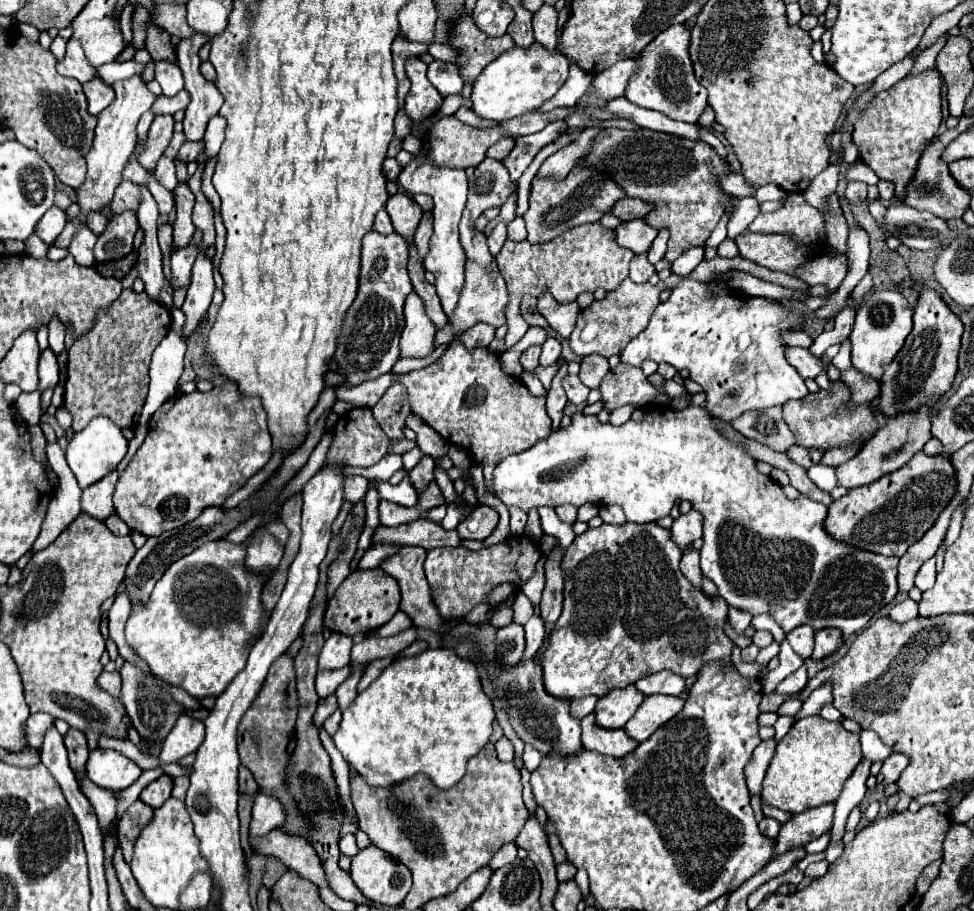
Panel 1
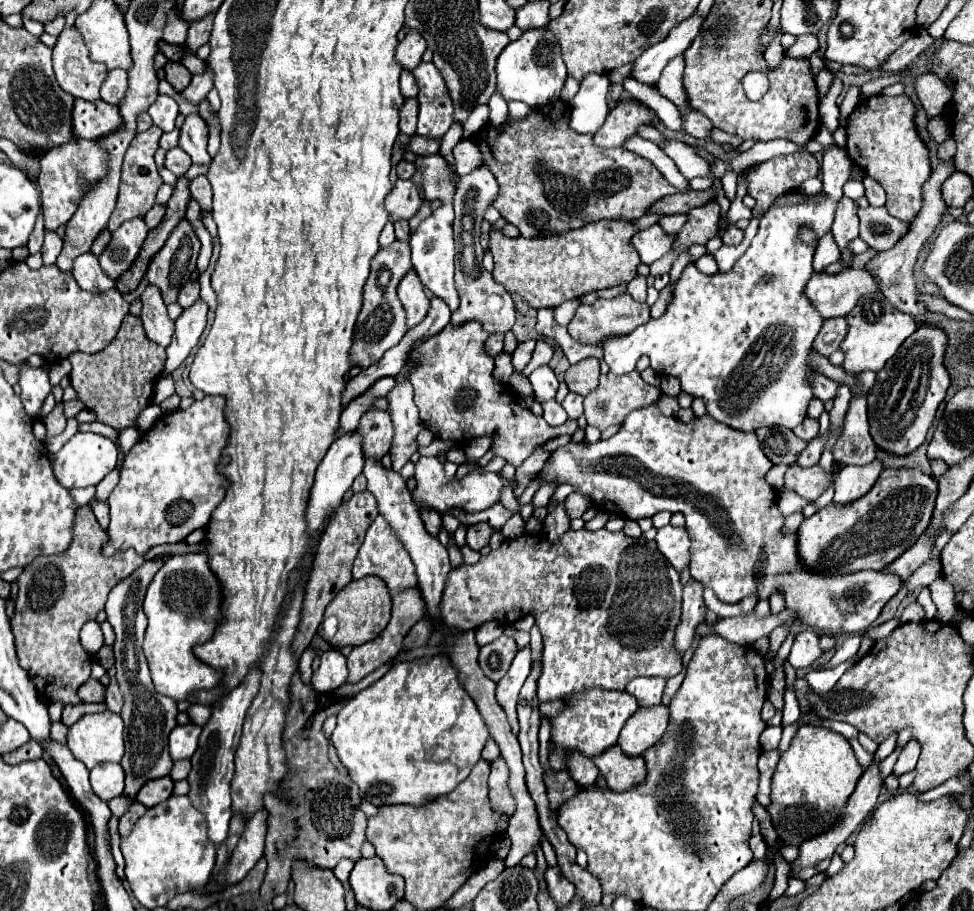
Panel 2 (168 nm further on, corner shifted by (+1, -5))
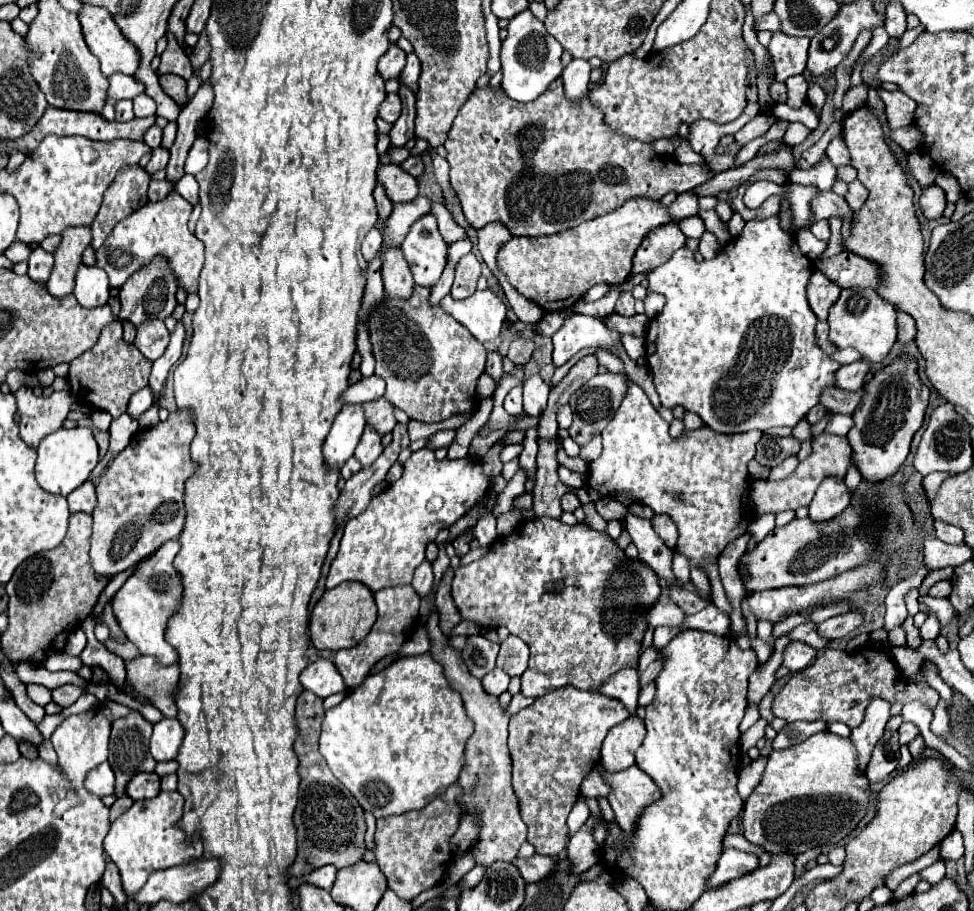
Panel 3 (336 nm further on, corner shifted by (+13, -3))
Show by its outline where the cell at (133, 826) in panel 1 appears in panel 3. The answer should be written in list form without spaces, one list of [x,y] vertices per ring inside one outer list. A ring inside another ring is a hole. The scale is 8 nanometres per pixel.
[[[123,796],[123,798],[117,798],[115,800],[115,804],[111,806],[111,814],[109,814],[109,820],[113,822],[113,820],[117,820],[125,810],[129,810],[131,808],[131,804],[133,804],[133,800],[129,798],[129,796]]]

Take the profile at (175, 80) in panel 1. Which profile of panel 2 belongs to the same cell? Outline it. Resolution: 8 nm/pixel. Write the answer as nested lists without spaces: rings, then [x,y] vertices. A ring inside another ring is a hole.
[[[159,96],[155,104],[149,106],[149,116],[155,126],[159,126],[163,132],[171,132],[175,128],[175,118],[179,114],[177,102],[169,96]]]

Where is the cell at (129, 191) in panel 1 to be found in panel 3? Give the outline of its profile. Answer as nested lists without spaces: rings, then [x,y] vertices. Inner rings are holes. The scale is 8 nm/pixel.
[[[125,166],[125,170],[121,170],[121,174],[113,180],[113,186],[105,190],[101,210],[97,212],[97,218],[91,224],[93,230],[91,246],[95,250],[105,242],[107,234],[113,230],[117,222],[125,220],[147,202],[149,182],[151,176],[145,172],[145,168]]]

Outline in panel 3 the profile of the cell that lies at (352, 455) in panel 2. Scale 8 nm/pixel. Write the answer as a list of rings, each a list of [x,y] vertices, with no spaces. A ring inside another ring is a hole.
[[[343,406],[323,444],[323,458],[329,470],[341,472],[341,466],[353,456],[365,428],[361,406]]]

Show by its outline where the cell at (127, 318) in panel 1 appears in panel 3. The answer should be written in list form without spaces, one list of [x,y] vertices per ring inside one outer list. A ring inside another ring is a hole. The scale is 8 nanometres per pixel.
[[[113,322],[101,332],[93,350],[87,350],[85,354],[81,354],[81,358],[75,358],[69,364],[67,382],[75,402],[79,404],[93,402],[93,408],[105,410],[113,418],[119,418],[127,410],[131,394],[147,386],[149,372],[151,372],[151,362],[137,350],[135,344],[127,344],[123,340],[121,322]]]

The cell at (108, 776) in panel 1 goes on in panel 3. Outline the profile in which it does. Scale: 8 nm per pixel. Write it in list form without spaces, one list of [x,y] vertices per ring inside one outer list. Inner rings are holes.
[[[103,762],[101,766],[93,768],[93,770],[87,774],[87,778],[85,778],[85,788],[87,788],[91,794],[97,794],[99,798],[103,798],[103,796],[113,794],[113,782],[115,782],[113,770],[111,770],[109,762]]]

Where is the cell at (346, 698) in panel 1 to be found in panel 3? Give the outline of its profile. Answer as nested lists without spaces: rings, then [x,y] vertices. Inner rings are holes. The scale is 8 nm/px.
[[[397,586],[397,588],[385,588],[385,590],[375,592],[375,602],[379,608],[379,618],[377,618],[375,626],[371,628],[369,636],[365,636],[365,640],[361,640],[353,648],[345,648],[345,650],[335,652],[335,658],[333,658],[339,674],[343,676],[345,684],[349,688],[359,686],[367,678],[373,664],[377,664],[381,658],[385,658],[389,654],[395,654],[401,648],[401,644],[411,636],[411,632],[415,628],[417,614],[419,614],[421,600],[411,586]]]

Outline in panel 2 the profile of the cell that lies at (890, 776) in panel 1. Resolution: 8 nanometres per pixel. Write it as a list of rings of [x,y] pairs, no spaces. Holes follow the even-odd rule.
[[[909,740],[907,746],[903,748],[903,752],[901,752],[901,756],[899,756],[895,768],[893,768],[893,774],[901,776],[901,774],[913,770],[915,764],[917,764],[917,760],[919,760],[919,752],[921,752],[919,742],[917,742],[917,740]]]

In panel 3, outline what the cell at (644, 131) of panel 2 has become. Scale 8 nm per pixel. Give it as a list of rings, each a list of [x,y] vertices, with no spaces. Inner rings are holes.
[[[659,139],[652,142],[651,145],[659,155],[672,155],[675,152],[675,145],[670,139]]]

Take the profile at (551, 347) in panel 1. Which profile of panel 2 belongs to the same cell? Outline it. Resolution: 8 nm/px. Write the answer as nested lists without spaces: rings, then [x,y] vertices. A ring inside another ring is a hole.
[[[541,366],[537,368],[531,376],[531,386],[533,386],[533,394],[535,394],[535,400],[539,404],[547,402],[547,400],[553,400],[555,394],[557,394],[557,388],[559,388],[559,380],[557,376],[553,374],[553,370],[549,366]]]

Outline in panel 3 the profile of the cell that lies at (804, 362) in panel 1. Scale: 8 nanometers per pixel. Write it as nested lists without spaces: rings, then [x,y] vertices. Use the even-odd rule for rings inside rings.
[[[829,386],[829,390],[821,392],[819,402],[825,408],[829,408],[829,412],[853,414],[853,410],[857,408],[857,404],[861,402],[861,394],[863,394],[863,390],[859,390],[859,392],[845,392],[845,390]]]

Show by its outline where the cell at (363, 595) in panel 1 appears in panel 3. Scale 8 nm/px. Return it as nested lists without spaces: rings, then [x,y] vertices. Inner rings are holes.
[[[361,582],[339,584],[331,590],[325,590],[321,600],[313,608],[311,624],[309,624],[311,642],[317,650],[351,648],[369,634],[375,620],[377,620],[377,606],[375,606],[373,592]]]

